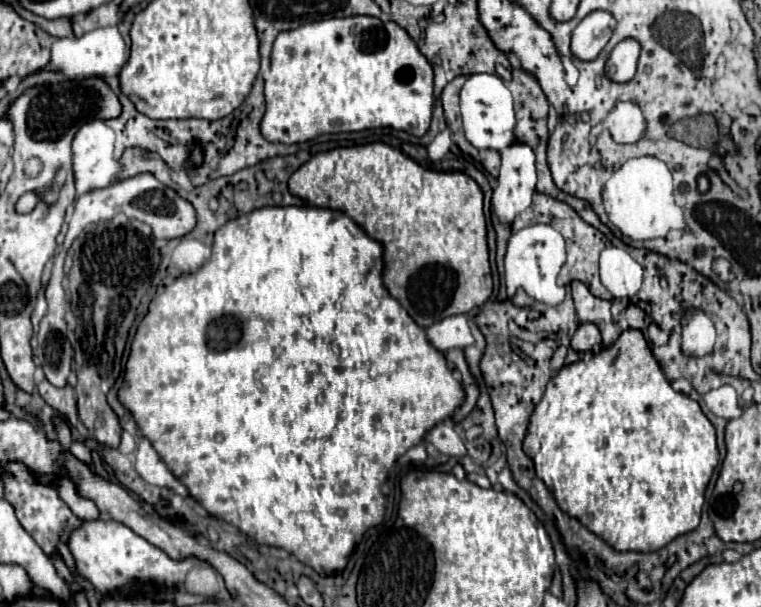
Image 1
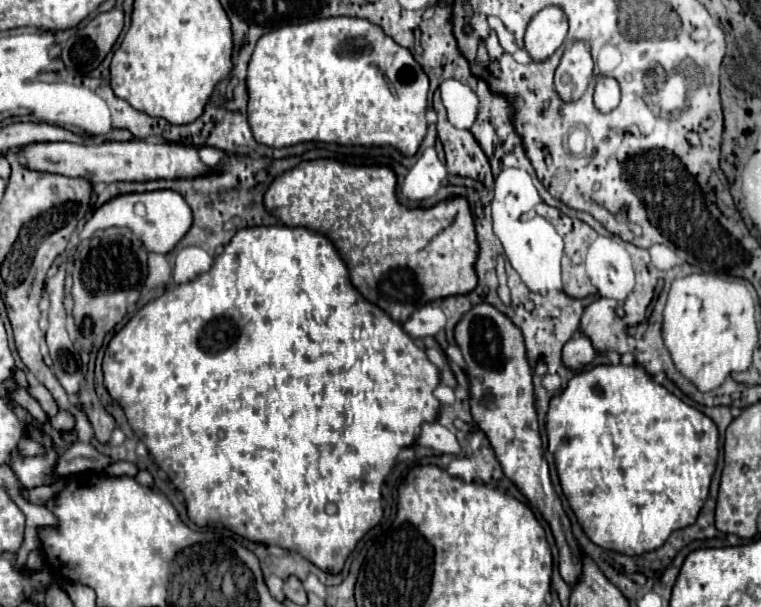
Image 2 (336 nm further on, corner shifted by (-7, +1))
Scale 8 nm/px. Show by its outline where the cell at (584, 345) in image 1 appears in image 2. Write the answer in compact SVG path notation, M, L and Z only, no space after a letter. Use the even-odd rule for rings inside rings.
M582 333L574 335L572 341L568 341L568 345L564 345L562 357L564 357L564 365L566 367L570 367L574 371L584 369L594 359L592 341L586 335L582 335Z

